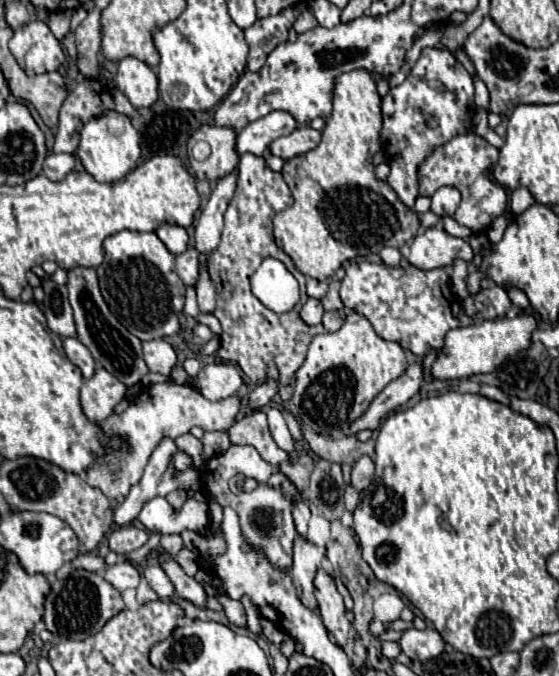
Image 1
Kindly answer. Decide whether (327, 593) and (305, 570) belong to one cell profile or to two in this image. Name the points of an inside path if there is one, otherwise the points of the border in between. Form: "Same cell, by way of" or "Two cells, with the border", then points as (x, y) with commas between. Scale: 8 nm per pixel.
Two cells, with the border (319, 612), (318, 600), (315, 596), (314, 579), (317, 570), (321, 567)

